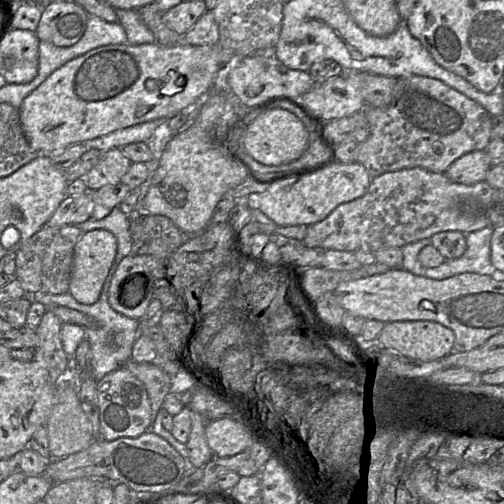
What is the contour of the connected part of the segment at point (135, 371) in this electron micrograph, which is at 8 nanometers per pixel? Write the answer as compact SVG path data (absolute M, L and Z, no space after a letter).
M132 359L121 367L131 372L146 388L151 405L151 425L154 423L164 398L171 389L171 377L154 363L137 363Z

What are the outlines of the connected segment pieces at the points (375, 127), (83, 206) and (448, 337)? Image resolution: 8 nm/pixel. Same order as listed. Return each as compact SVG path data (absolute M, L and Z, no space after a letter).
M419 75L399 77L394 86L393 100L385 107L366 105L362 110L370 127L368 138L359 144L357 162L362 164L370 178L383 173L409 168L424 168L434 173L445 173L462 155L483 151L489 142L491 115L479 103L446 85L442 81Z
M88 190L79 195L68 195L47 221L46 225L58 227L77 225L91 217L92 192Z
M395 321L385 323L377 337L387 348L393 348L414 361L430 361L453 351L454 332L433 321Z

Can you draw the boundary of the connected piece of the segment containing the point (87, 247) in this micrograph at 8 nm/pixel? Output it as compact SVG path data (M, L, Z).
M93 229L83 233L74 247L74 257L69 284L70 294L82 304L98 301L105 280L114 263L117 253L117 239L105 229Z

